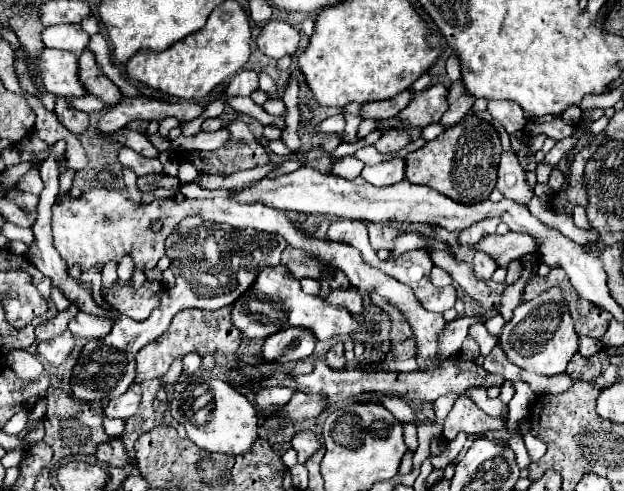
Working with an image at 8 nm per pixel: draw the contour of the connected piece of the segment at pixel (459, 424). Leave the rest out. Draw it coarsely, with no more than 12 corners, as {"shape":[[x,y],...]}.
{"shape":[[460,395],[446,417],[442,437],[488,439],[504,419],[486,415]]}

